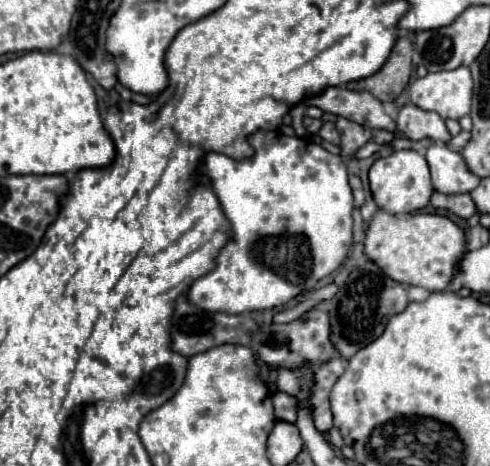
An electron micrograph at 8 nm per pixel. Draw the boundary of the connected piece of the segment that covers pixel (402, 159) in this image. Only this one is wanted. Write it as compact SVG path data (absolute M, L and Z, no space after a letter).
M409 149L409 151L393 151L389 157L377 159L371 169L369 169L369 185L373 199L379 209L401 215L401 213L413 213L423 207L427 207L431 195L433 195L433 185L431 185L431 171L427 165L427 159Z

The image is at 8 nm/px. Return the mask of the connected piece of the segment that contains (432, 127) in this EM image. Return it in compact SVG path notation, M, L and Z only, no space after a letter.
M405 105L397 113L397 129L401 131L403 137L411 141L421 141L421 139L433 139L437 143L451 141L451 133L447 133L445 121L437 113L423 111L415 105Z

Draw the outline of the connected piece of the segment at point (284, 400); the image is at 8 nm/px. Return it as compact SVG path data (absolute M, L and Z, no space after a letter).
M275 391L273 393L273 407L275 407L275 417L279 421L287 421L287 423L295 423L297 415L299 415L299 401L295 401L295 397L283 393L283 391Z

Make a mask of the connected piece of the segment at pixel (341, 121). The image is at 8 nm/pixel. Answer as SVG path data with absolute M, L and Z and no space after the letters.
M339 117L337 119L337 131L341 133L341 149L343 149L343 157L345 159L351 159L351 155L355 155L355 151L359 147L363 147L367 141L371 141L373 137L373 131L359 125L359 123L353 123L345 117Z

